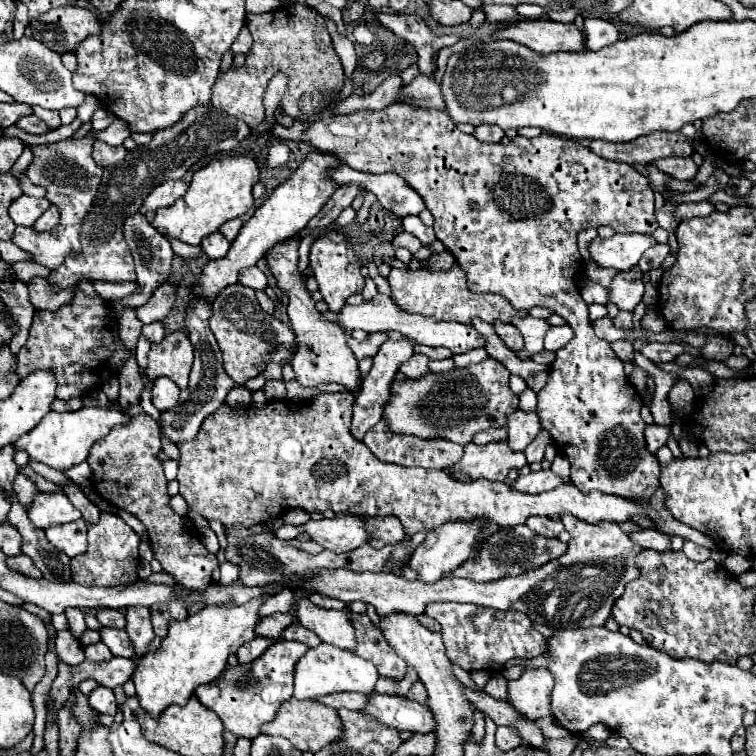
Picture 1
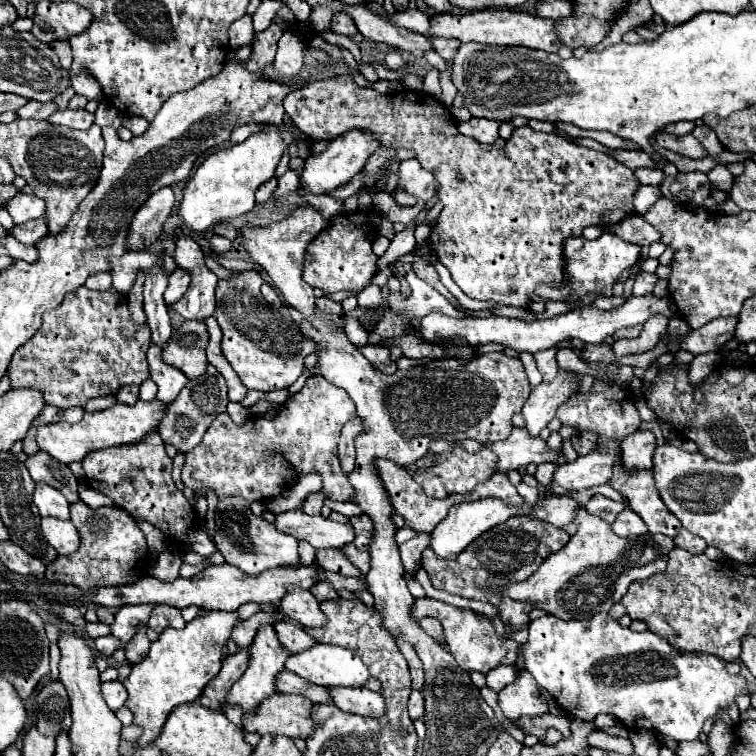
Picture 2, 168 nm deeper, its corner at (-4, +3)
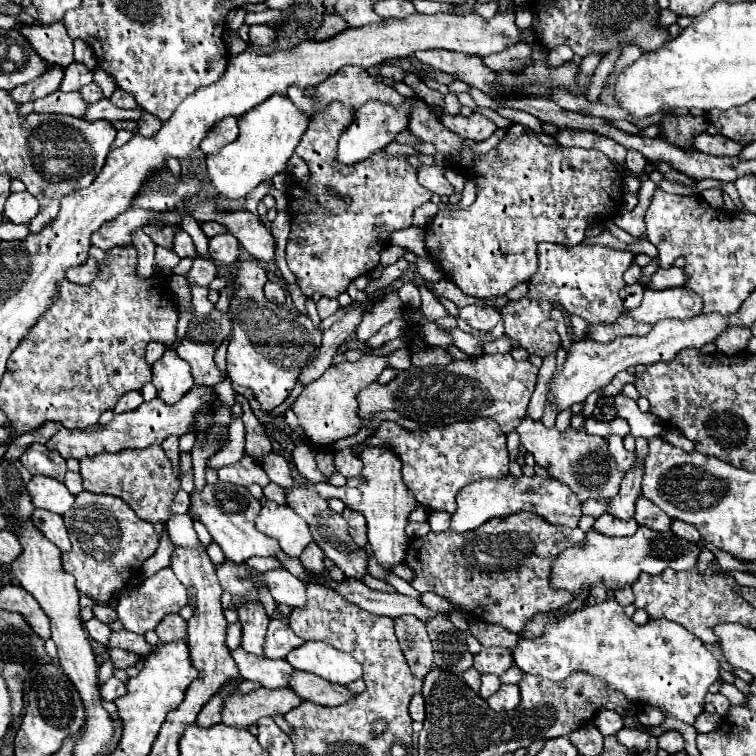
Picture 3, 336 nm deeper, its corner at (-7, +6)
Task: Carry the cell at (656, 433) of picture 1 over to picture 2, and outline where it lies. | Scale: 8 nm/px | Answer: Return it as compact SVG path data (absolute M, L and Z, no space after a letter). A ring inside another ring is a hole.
M637 431L621 441L623 467L629 471L651 469L651 457L655 449L655 437L651 431Z

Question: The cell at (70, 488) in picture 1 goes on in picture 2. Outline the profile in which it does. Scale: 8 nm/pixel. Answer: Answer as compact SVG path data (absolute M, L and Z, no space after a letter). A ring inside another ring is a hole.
M39 451L35 455L29 455L25 459L25 467L29 471L29 475L33 477L33 481L43 481L49 483L51 487L59 489L71 503L79 501L77 495L77 479L71 473L71 469L63 463L59 463L57 459L53 459L49 453Z

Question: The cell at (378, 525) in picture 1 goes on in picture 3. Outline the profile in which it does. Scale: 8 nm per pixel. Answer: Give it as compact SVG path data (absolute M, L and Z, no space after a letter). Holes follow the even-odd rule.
M348 508L342 512L342 516L348 522L348 532L354 538L354 542L360 548L364 548L366 546L366 518L360 516L360 514L356 514L354 510L348 510Z

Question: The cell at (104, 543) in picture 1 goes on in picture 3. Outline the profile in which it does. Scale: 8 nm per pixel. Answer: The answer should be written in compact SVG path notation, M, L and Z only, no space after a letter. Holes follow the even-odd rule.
M80 492L76 496L74 506L64 514L64 522L72 540L72 550L62 554L62 568L76 578L76 588L80 590L80 594L90 596L98 604L104 604L112 596L116 596L128 584L128 580L142 568L142 562L150 558L158 548L158 534L154 526L138 518L134 510L116 496Z

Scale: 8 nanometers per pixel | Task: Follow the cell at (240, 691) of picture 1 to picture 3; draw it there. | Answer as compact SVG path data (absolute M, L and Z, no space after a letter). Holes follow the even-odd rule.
M258 602L246 604L238 610L242 622L242 648L254 656L264 656L264 638L270 618L264 612L264 606Z

